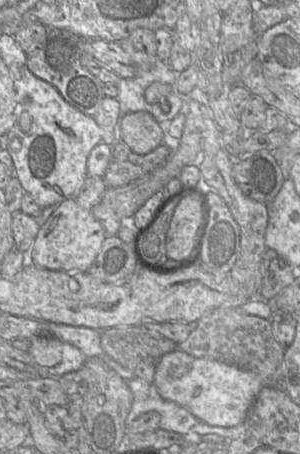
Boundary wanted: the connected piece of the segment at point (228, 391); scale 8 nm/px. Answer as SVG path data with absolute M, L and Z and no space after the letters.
M176 348L159 360L153 383L166 400L188 409L210 426L235 427L245 422L259 391L265 386L257 374L235 365L208 358L197 358Z

